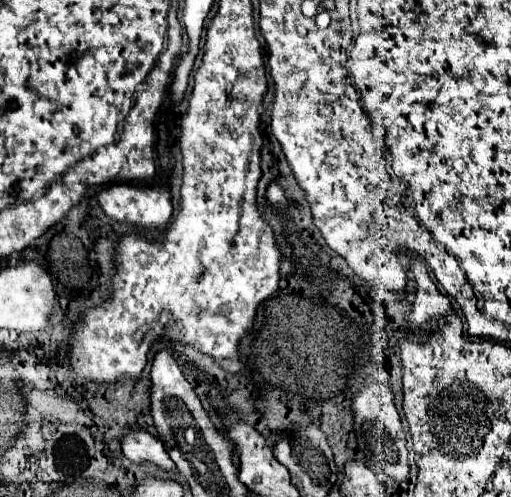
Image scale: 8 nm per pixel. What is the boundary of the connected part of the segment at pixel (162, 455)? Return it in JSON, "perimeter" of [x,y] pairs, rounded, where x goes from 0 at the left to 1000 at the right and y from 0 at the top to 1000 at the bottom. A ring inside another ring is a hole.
{"perimeter":[[[284,865],[252,869],[241,881],[237,897],[241,897],[241,913],[264,934],[292,930],[292,934],[303,934],[319,946],[342,946],[339,926],[331,922],[319,889],[303,877],[295,877],[292,869],[284,869]]]}

